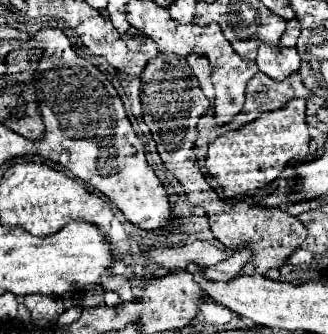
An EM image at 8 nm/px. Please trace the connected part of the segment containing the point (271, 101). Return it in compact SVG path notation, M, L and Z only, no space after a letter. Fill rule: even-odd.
M257 72L249 84L247 84L247 94L245 94L245 104L241 114L237 114L237 118L233 116L233 120L229 124L217 124L217 122L209 122L209 138L225 134L227 130L235 130L245 126L247 122L255 120L261 112L267 110L275 110L287 104L287 100L297 98L297 96L307 96L307 88L301 80L301 76L297 72L293 72L289 78L285 78L283 82L277 82L273 78L269 78L263 72Z

